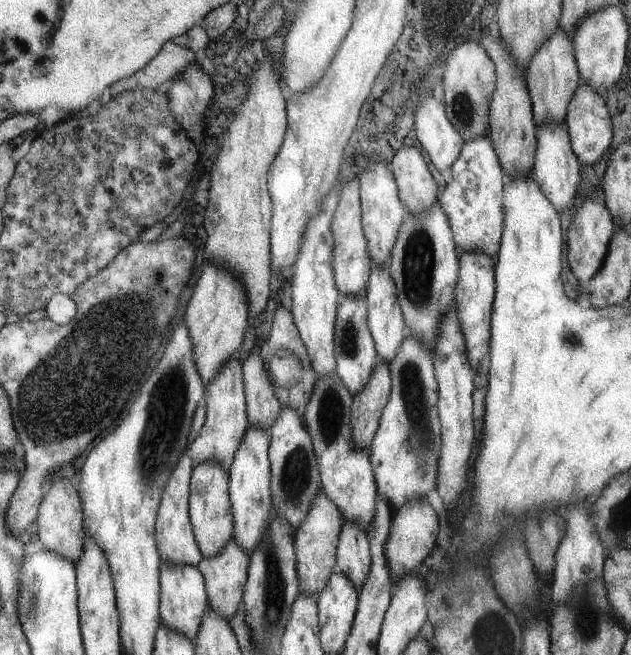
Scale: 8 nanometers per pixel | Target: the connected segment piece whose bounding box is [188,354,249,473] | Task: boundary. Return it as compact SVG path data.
M234 354L220 370L218 374L205 386L208 394L208 404L206 404L206 418L204 426L200 431L200 436L189 443L188 450L190 456L194 458L194 466L200 462L213 460L222 464L222 468L228 473L234 454L240 446L242 436L246 434L249 427L249 420L246 412L246 391L243 377L243 363L240 362L238 354Z

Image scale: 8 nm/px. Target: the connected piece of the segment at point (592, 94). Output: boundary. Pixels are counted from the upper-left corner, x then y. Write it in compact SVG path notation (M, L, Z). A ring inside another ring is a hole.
M580 81L580 86L576 88L574 96L568 102L565 123L568 127L568 134L570 134L570 146L572 146L578 162L584 166L592 166L599 162L608 151L612 141L610 112L606 108L602 93L592 90L592 86L588 86L588 82Z

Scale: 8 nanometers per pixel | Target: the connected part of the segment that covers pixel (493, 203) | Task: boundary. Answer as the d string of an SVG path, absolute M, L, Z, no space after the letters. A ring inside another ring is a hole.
M490 135L465 142L447 176L447 186L438 200L450 220L458 258L462 258L464 252L484 252L495 258L504 228L504 185L510 176L500 166Z

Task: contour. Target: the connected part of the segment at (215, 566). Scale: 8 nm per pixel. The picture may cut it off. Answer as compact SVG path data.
M232 539L226 544L224 550L220 550L216 556L202 557L202 560L197 564L198 570L204 576L209 607L216 614L220 614L224 620L232 620L232 616L240 610L243 604L243 592L247 581L250 556L251 554L244 552L238 546L238 542Z

